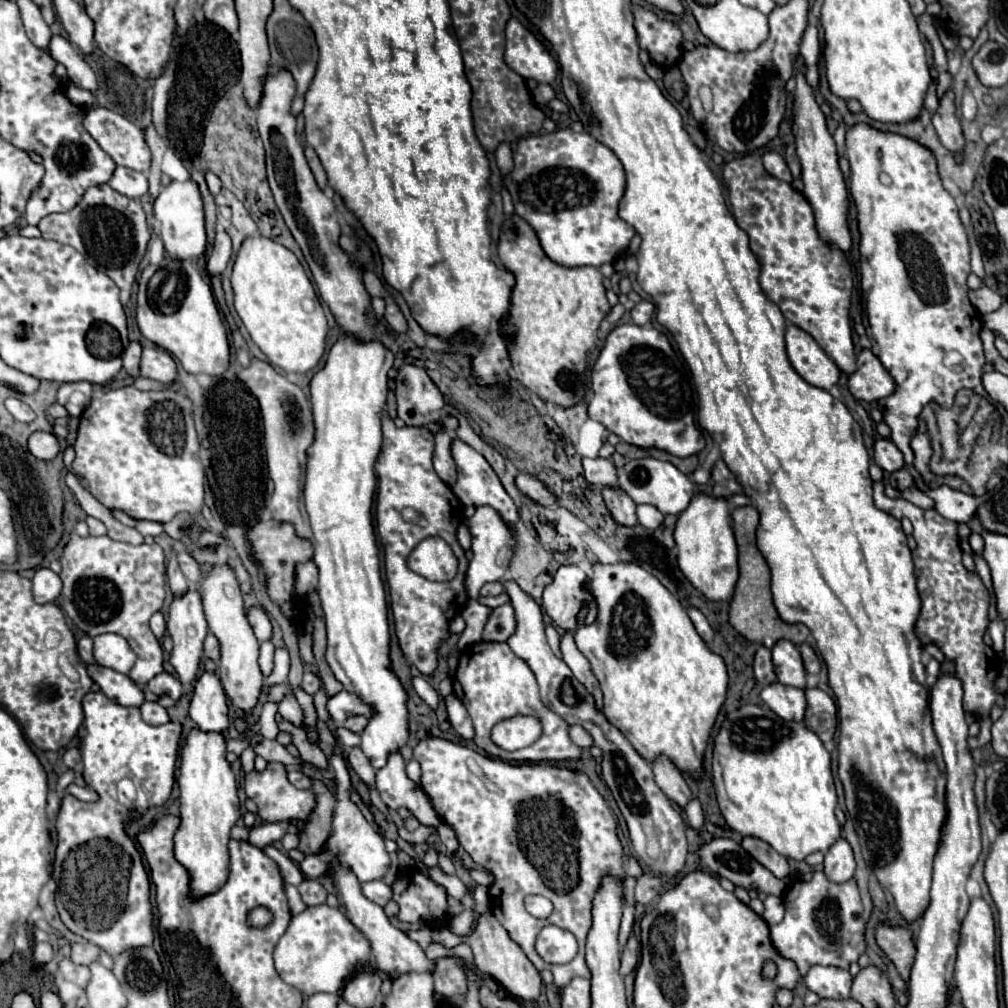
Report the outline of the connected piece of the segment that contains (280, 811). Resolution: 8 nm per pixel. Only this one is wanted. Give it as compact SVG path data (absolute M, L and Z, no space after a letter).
M268 763L264 773L252 771L250 775L246 775L244 789L246 789L246 795L258 805L258 815L270 823L286 821L286 819L304 819L306 821L314 807L314 793L300 791L294 785L290 785L286 781L286 769L282 763Z

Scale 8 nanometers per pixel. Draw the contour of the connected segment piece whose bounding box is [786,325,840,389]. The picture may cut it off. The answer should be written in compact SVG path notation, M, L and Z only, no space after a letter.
M790 325L786 331L786 353L792 367L808 383L830 389L840 379L838 365L818 347L818 343L800 327Z

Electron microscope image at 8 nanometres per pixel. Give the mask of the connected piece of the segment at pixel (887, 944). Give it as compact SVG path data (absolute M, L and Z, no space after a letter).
M882 925L876 931L876 941L884 949L884 953L896 965L900 977L908 983L910 965L914 961L914 943L912 933L908 929L894 929L890 925Z

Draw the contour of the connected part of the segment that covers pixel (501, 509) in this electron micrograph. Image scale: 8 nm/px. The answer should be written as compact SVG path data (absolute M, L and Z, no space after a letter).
M454 439L452 445L450 445L450 451L452 451L452 459L456 461L456 467L458 467L458 481L456 485L452 487L454 495L464 503L464 505L474 505L474 507L480 507L480 505L488 505L492 509L496 509L500 513L500 517L504 519L504 523L514 529L516 521L518 521L518 511L516 511L516 505L514 501L510 499L510 495L504 491L500 479L496 477L496 473L492 471L492 467L488 465L488 461L478 453L474 451L470 445L466 445L464 441L460 439Z

